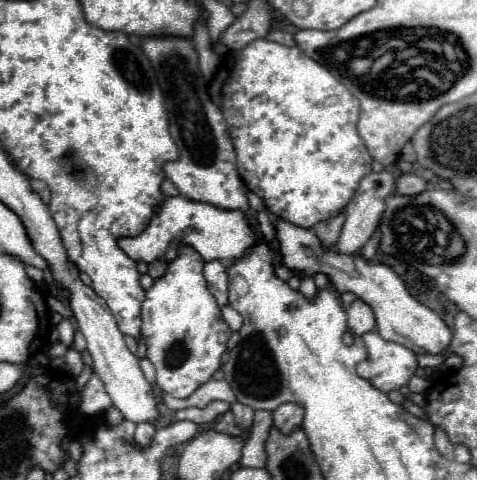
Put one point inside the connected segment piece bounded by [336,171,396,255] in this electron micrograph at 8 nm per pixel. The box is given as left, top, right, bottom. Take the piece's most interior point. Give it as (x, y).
(364, 211)

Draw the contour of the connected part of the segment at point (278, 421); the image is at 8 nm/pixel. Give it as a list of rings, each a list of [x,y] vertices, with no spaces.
[[[284,403],[274,411],[274,427],[284,433],[290,435],[294,429],[298,429],[302,425],[302,417],[304,417],[304,409],[296,403]]]

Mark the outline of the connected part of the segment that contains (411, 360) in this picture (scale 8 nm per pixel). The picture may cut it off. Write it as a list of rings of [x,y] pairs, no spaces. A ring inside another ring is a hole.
[[[376,331],[362,335],[368,349],[368,359],[358,365],[358,375],[370,379],[374,387],[390,393],[404,387],[418,369],[418,357],[414,351],[400,343],[382,339]]]

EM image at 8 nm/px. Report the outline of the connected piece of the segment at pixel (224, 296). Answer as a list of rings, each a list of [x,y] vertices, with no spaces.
[[[208,261],[204,265],[204,277],[218,301],[218,305],[228,305],[228,275],[222,261]]]

